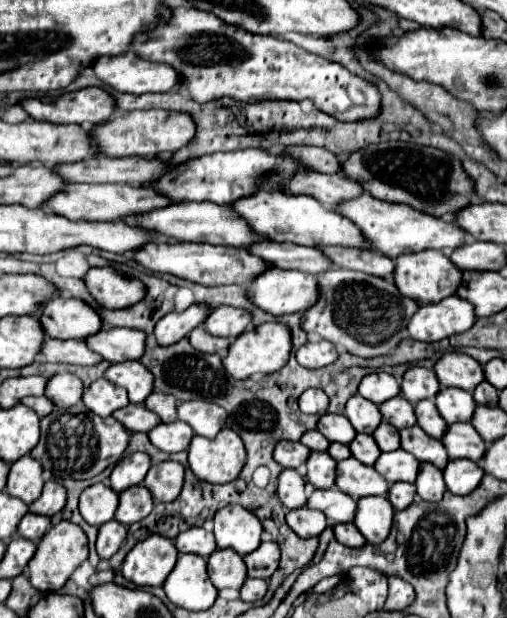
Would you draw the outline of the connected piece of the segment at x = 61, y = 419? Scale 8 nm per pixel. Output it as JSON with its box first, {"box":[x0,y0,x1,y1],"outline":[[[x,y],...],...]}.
{"box":[31,408,131,480],"outline":[[[55,408],[49,416],[41,418],[41,440],[35,446],[35,450],[31,450],[31,456],[39,460],[43,464],[43,470],[55,480],[65,480],[65,478],[87,480],[101,474],[107,466],[119,462],[121,454],[129,444],[129,436],[131,436],[129,430],[115,418],[99,418],[93,412],[79,412],[77,408],[69,408],[69,410]]]}

